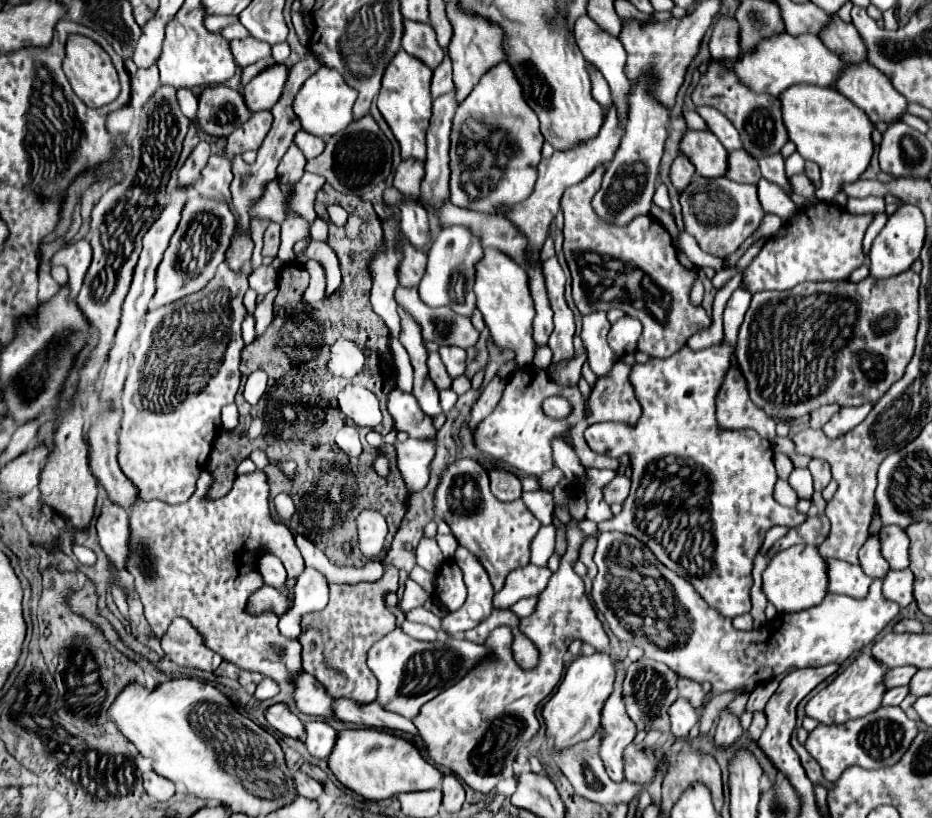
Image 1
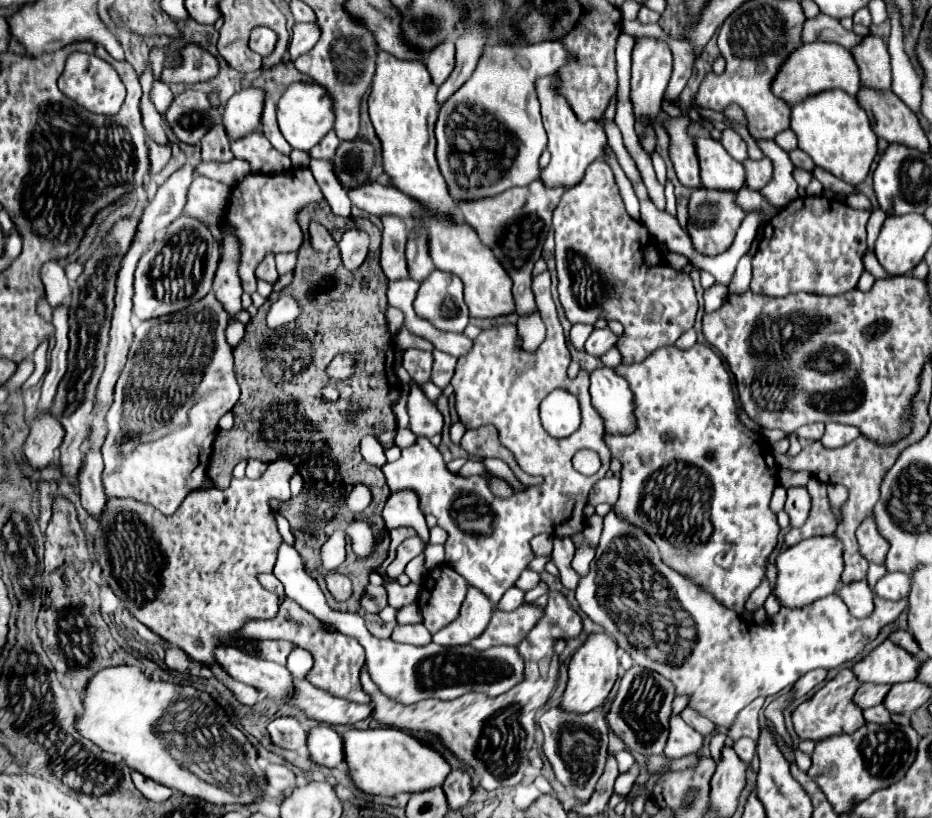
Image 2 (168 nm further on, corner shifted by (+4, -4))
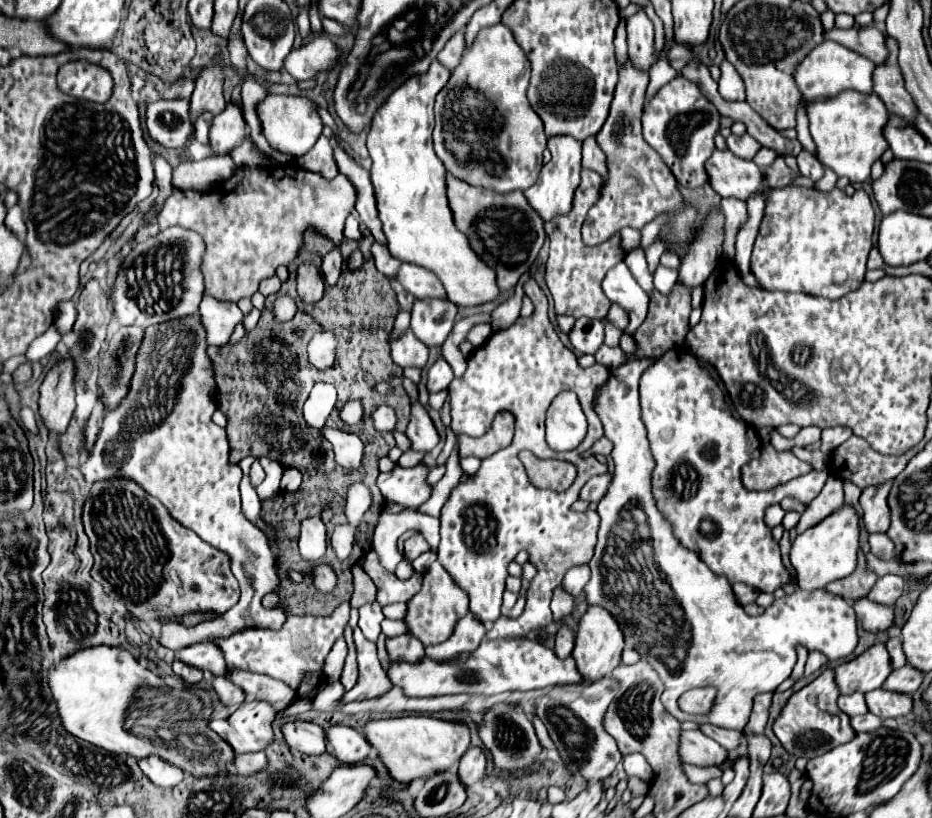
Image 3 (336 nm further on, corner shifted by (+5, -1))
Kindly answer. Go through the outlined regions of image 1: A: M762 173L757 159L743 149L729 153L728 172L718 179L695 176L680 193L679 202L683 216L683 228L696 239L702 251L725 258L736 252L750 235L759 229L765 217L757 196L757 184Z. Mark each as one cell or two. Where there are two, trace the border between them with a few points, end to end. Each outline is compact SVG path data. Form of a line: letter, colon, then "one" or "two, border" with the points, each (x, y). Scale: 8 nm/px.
A: two, border (725, 176), (735, 181), (756, 185)

